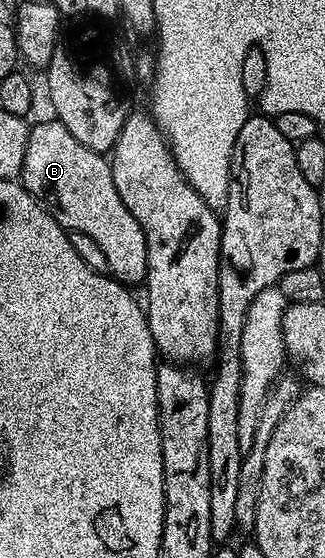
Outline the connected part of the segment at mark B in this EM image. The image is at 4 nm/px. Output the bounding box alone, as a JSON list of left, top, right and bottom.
[20,121,146,284]

